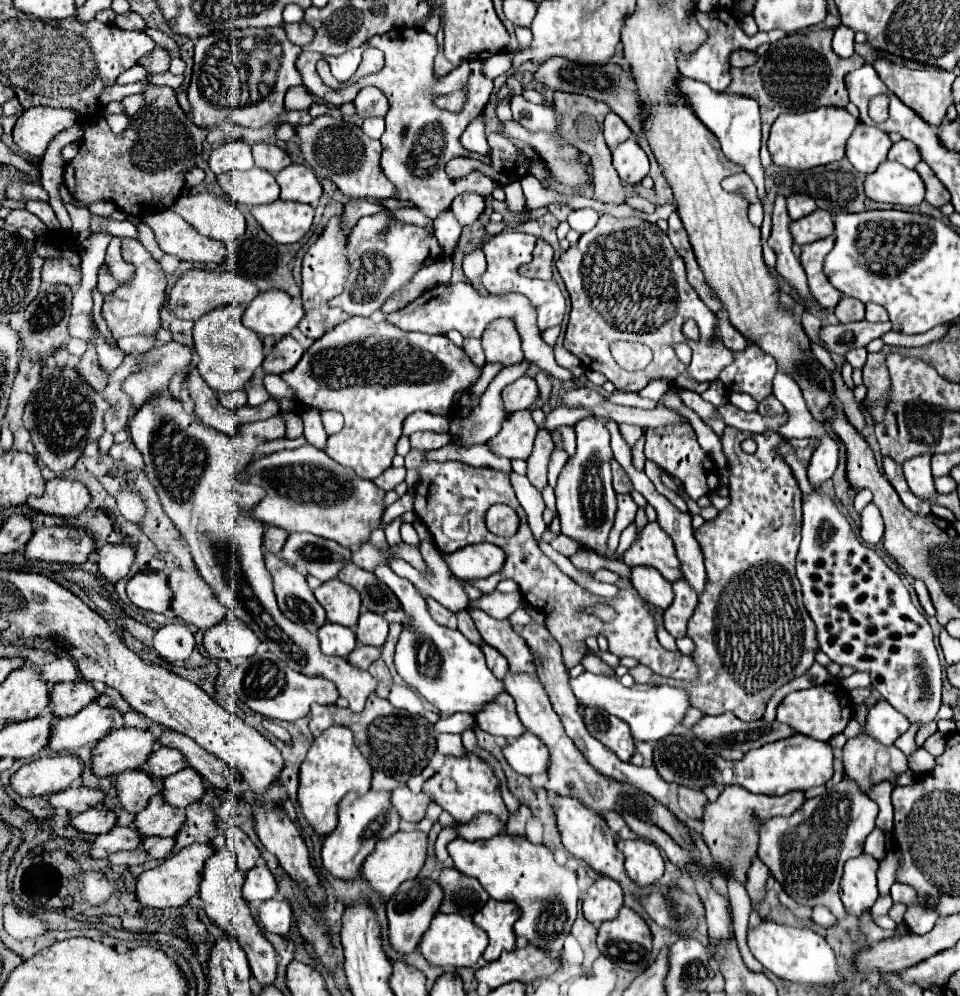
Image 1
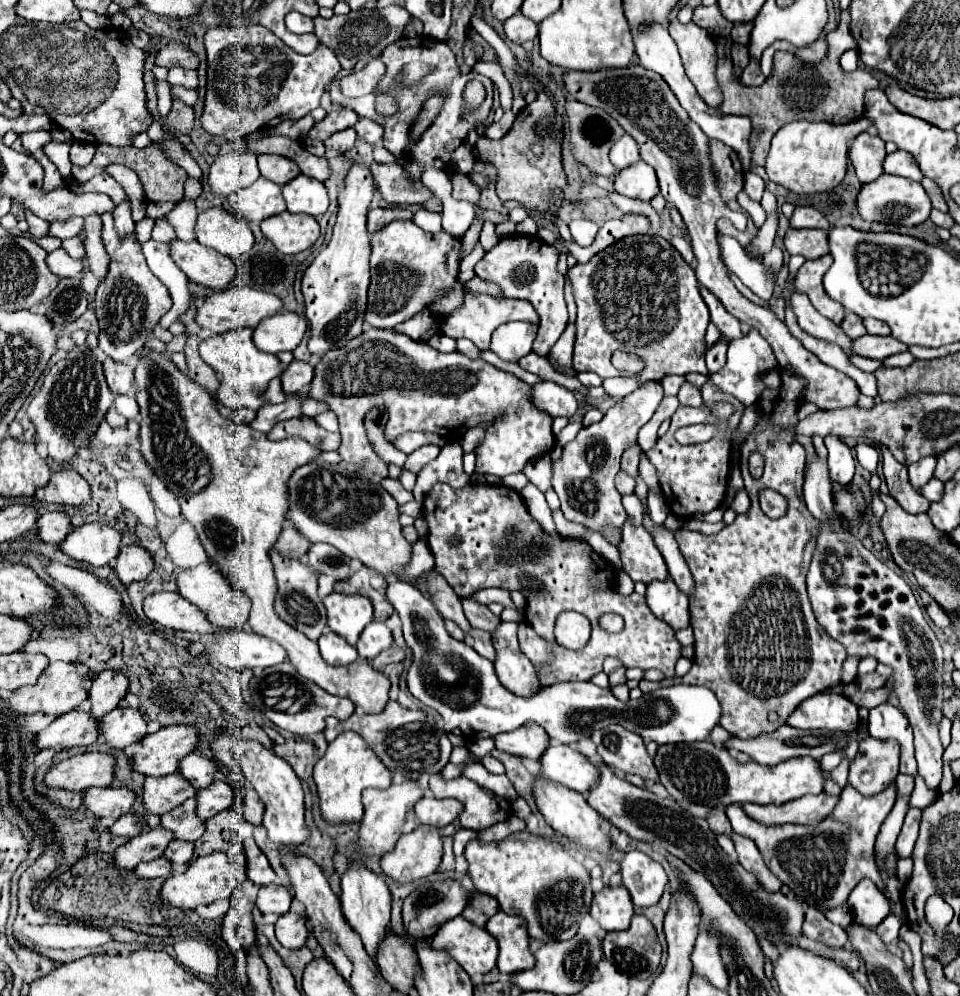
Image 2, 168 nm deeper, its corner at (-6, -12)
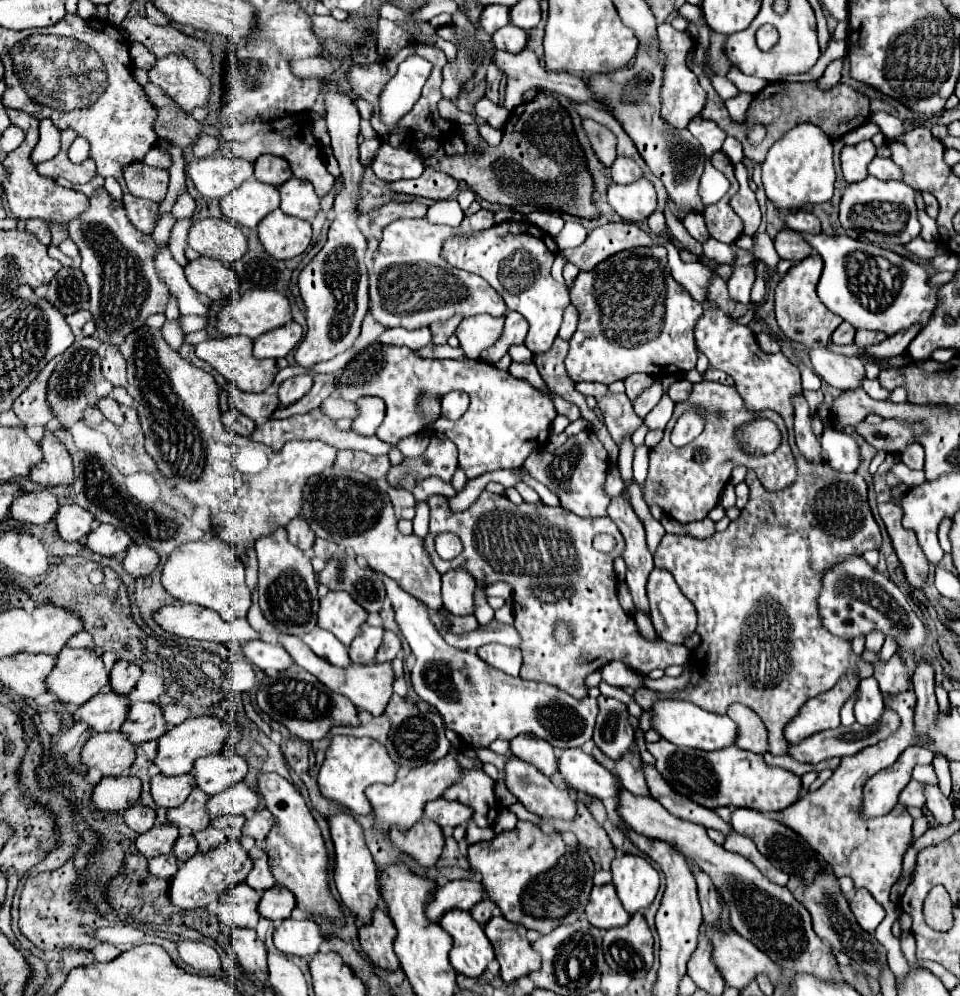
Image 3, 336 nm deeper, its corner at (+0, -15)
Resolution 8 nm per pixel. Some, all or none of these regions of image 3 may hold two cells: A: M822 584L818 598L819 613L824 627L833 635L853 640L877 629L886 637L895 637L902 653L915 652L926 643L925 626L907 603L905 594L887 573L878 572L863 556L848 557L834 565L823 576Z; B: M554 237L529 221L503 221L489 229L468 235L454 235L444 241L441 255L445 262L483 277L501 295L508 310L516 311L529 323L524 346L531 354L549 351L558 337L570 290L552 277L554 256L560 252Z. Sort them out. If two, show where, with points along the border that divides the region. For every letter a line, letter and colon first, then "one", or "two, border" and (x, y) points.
A: one
B: one

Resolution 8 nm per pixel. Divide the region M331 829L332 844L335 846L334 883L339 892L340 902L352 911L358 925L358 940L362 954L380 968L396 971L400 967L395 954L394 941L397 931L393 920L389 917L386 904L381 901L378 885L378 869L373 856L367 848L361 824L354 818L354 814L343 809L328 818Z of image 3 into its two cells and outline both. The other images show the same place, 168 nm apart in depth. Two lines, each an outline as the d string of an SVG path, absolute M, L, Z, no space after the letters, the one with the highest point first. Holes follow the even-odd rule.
M345 809L327 819L331 829L332 844L335 846L334 883L339 892L340 902L352 911L357 925L369 924L374 907L377 907L378 902L381 901L381 893L378 885L379 872L365 843L363 828L354 818L354 814Z
M380 901L374 907L369 924L358 925L357 934L362 954L370 960L370 964L390 971L400 967L394 950L397 931L384 902Z

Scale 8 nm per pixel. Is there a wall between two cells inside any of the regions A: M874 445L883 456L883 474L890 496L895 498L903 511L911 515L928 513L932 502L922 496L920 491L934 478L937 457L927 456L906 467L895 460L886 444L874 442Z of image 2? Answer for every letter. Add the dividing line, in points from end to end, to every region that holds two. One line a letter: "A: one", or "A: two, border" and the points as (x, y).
A: two, border (908, 467), (908, 481), (919, 493)

